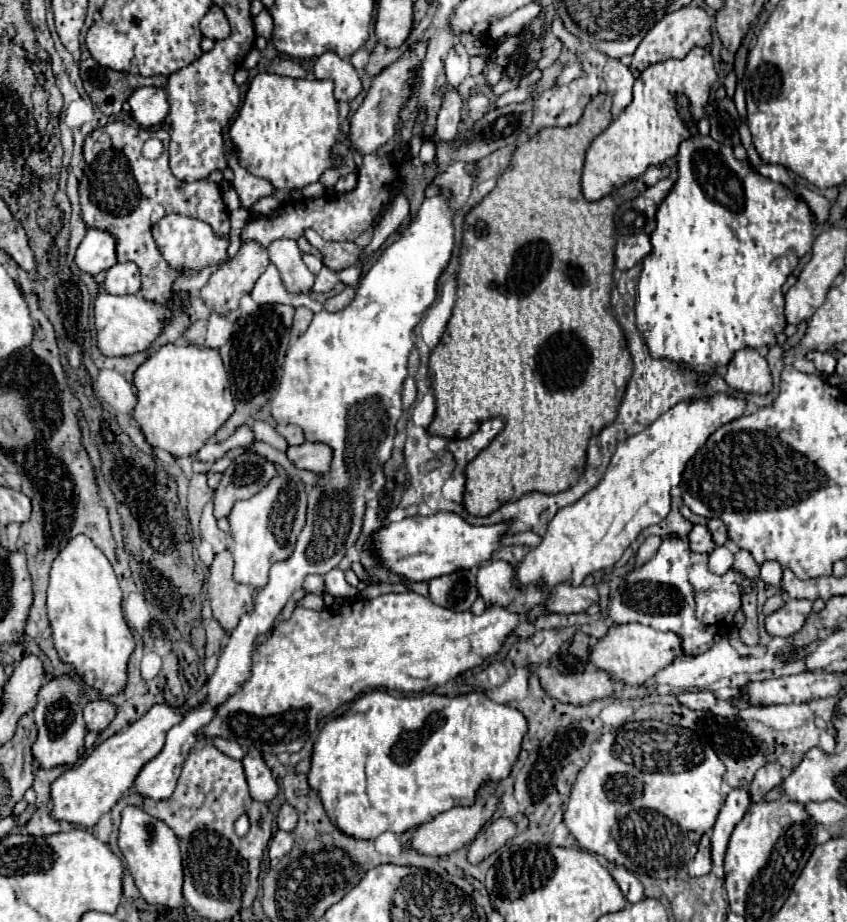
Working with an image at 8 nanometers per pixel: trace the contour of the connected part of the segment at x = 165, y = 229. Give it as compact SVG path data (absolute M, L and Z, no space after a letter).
M168 214L160 222L156 222L156 226L152 228L152 234L154 234L156 244L160 246L160 252L168 260L168 264L178 270L182 268L200 270L208 264L218 264L226 260L228 236L216 238L216 234L212 234L212 228L202 220L180 216L180 214Z

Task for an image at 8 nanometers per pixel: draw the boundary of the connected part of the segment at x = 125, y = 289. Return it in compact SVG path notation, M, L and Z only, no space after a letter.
M134 262L114 264L106 270L104 290L110 294L138 294L140 292L140 272Z

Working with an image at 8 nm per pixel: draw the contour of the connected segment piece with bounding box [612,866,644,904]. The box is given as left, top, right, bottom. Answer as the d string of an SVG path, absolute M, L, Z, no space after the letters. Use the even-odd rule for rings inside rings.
M616 867L616 870L612 870L612 878L618 882L622 894L626 896L628 902L640 902L644 898L642 894L642 884L638 880L637 876L625 867Z

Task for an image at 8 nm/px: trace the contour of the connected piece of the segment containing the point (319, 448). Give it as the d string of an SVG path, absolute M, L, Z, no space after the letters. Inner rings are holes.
M304 442L300 446L288 446L288 460L300 470L312 470L316 474L324 474L332 460L332 450L318 442Z

